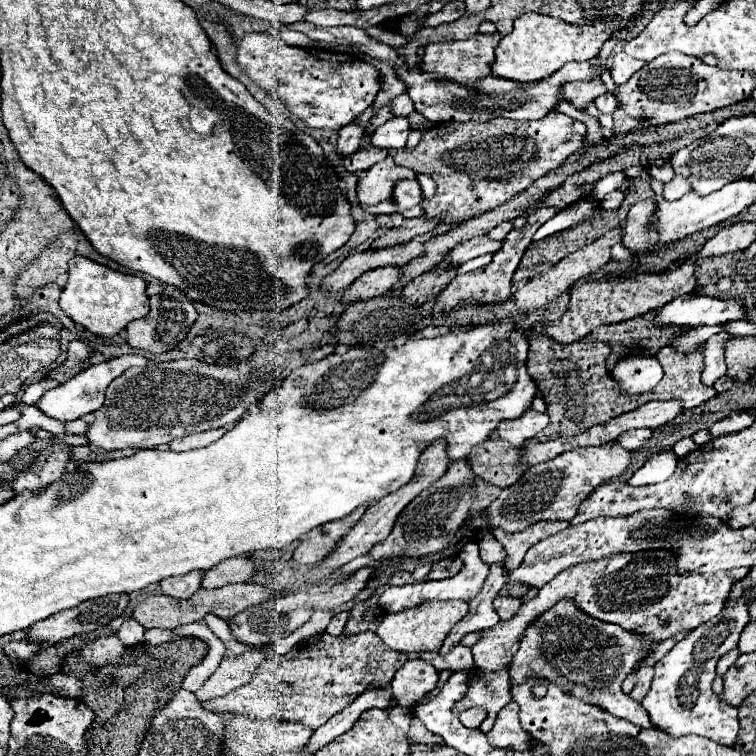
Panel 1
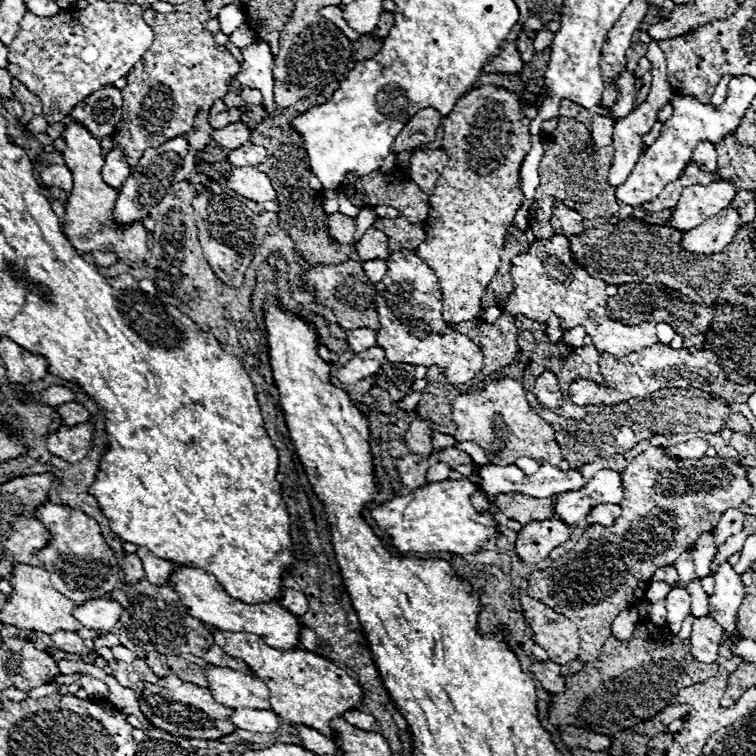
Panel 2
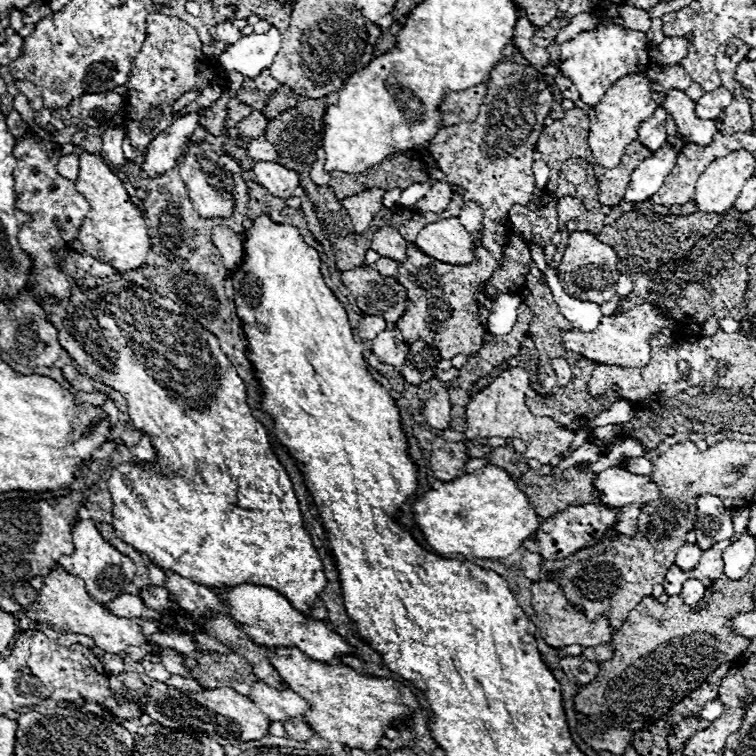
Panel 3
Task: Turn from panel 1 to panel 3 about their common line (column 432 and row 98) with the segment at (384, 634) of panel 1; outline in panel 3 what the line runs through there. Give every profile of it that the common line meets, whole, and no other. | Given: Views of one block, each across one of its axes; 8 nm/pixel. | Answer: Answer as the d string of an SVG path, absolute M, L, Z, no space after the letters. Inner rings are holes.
M628 74L620 80L616 80L602 96L602 100L588 110L590 118L590 136L588 144L592 148L592 154L596 162L604 168L614 168L620 164L620 158L624 156L626 146L636 138L636 128L640 126L640 120L652 116L656 110L656 102L650 96L650 82L642 74Z

